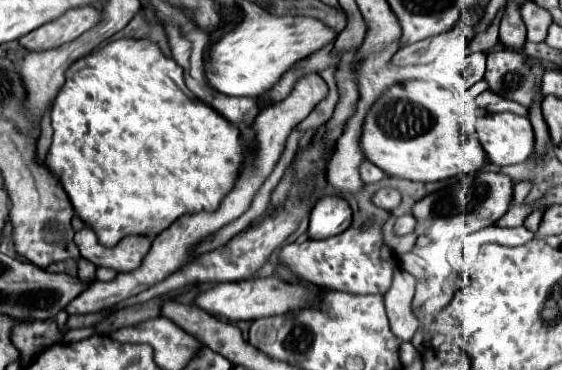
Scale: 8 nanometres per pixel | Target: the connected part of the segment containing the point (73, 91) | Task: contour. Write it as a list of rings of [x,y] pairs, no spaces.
[[[114,40],[104,44],[102,48],[98,48],[96,52],[76,60],[68,70],[66,70],[66,84],[62,86],[62,90],[58,92],[54,104],[52,104],[52,128],[54,128],[54,136],[52,136],[52,146],[46,154],[46,168],[60,180],[62,188],[66,190],[76,216],[80,216],[80,220],[90,226],[100,244],[104,246],[114,246],[118,244],[118,240],[122,236],[128,234],[148,234],[148,232],[162,232],[164,228],[168,228],[176,218],[180,218],[182,214],[188,212],[198,212],[198,210],[216,210],[222,202],[222,198],[230,192],[230,188],[234,186],[234,180],[240,172],[240,164],[244,160],[244,150],[240,146],[240,130],[230,124],[224,116],[220,116],[218,112],[214,112],[210,106],[202,104],[184,84],[184,76],[182,76],[182,68],[176,64],[176,60],[166,58],[160,48],[150,42],[150,40]]]

